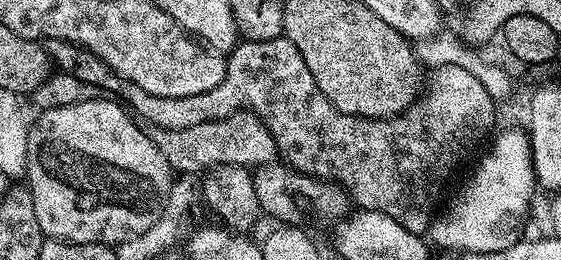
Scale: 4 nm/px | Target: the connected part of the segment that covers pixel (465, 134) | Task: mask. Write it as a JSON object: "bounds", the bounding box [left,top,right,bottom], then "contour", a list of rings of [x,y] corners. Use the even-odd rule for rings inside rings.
{"bounds":[43,35,497,234],"contour":[[[284,35],[266,42],[241,39],[227,53],[224,81],[214,86],[214,90],[206,90],[206,94],[190,94],[186,98],[162,98],[158,94],[150,94],[142,90],[142,86],[119,76],[102,58],[62,38],[47,38],[43,46],[59,71],[78,78],[78,82],[99,88],[101,93],[131,109],[144,124],[160,126],[162,130],[190,130],[190,126],[202,126],[202,122],[226,120],[233,112],[251,112],[266,126],[276,143],[279,159],[289,168],[303,172],[305,176],[314,176],[317,180],[339,184],[357,209],[386,214],[406,230],[417,234],[427,233],[431,229],[437,211],[436,203],[452,171],[459,166],[460,159],[491,130],[496,120],[497,105],[486,86],[482,86],[474,74],[453,64],[433,67],[429,76],[427,73],[422,95],[401,116],[391,116],[389,120],[364,120],[360,116],[346,114],[335,108],[326,94],[322,94],[322,90],[318,90],[318,82],[314,82],[310,66],[302,62],[298,46],[294,46],[294,42],[290,42]]]}

